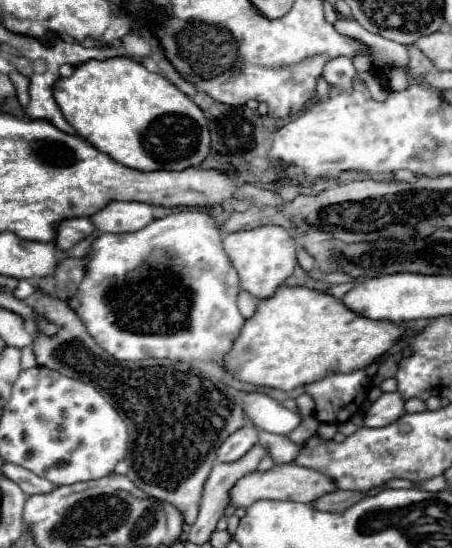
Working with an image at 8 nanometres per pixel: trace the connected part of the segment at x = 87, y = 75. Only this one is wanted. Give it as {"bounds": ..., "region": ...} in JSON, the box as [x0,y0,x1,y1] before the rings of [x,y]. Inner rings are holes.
{"bounds":[54,56,210,172],"region":[[[118,56],[78,64],[72,76],[60,78],[54,84],[54,100],[80,138],[88,140],[92,146],[96,146],[100,152],[108,154],[122,166],[144,172],[184,170],[190,166],[200,166],[210,154],[210,132],[202,110],[170,80],[146,70],[140,62],[132,58]]]}

